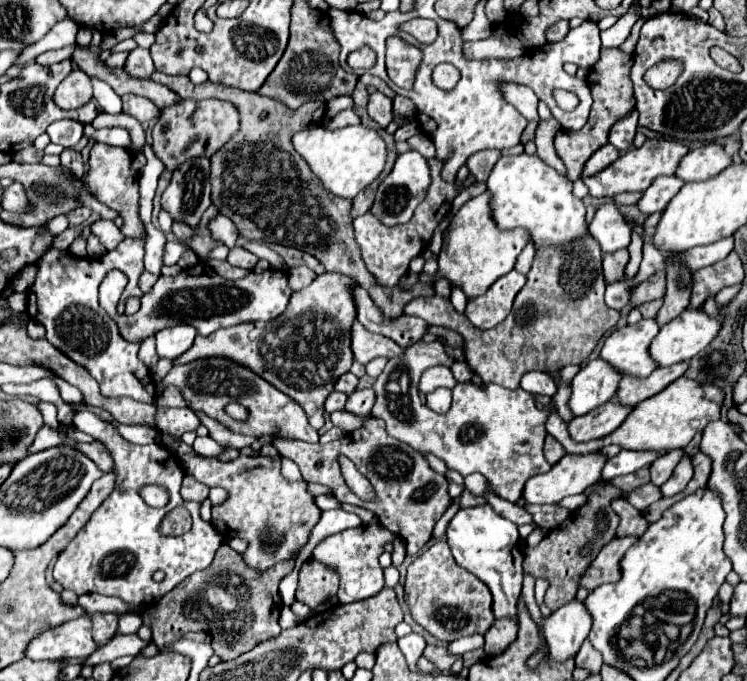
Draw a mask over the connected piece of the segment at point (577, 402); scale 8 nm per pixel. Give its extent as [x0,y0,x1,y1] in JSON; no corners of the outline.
[570,358,622,416]

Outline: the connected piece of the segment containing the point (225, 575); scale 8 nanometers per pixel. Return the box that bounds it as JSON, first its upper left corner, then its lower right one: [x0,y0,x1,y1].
[142,544,294,660]

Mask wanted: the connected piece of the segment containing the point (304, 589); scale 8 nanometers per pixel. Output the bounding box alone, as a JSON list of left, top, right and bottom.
[296,560,338,608]

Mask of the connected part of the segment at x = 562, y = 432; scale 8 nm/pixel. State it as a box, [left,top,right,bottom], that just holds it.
[546,376,724,454]

